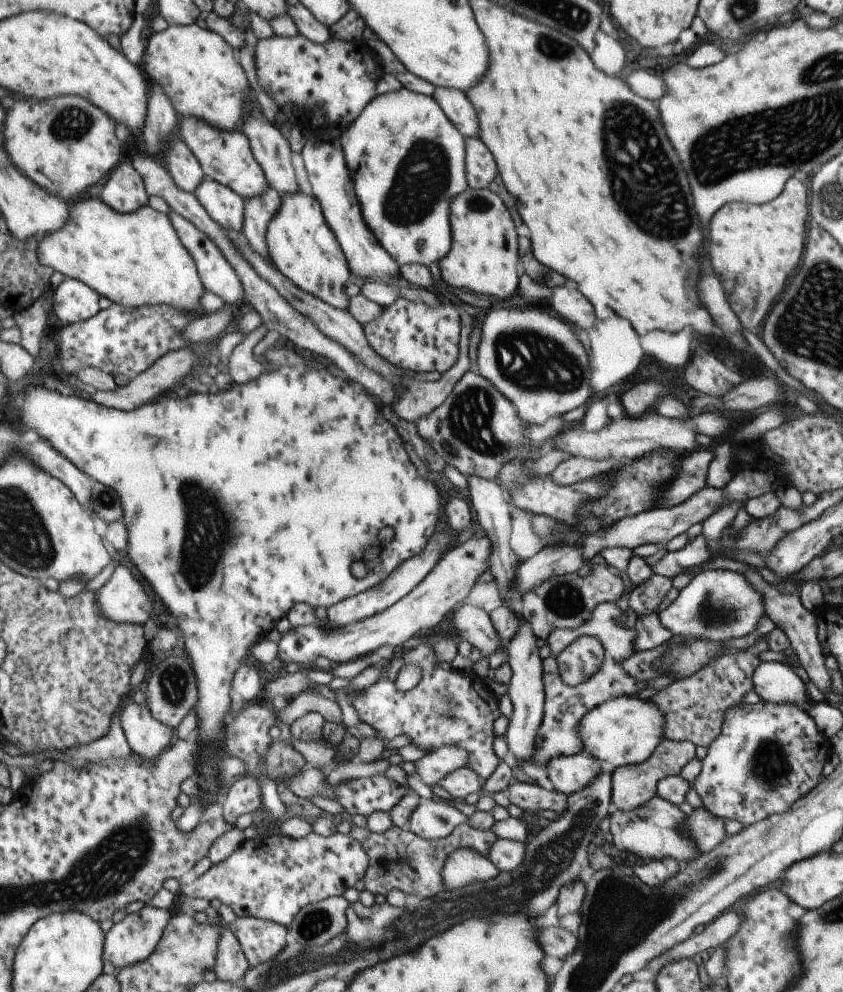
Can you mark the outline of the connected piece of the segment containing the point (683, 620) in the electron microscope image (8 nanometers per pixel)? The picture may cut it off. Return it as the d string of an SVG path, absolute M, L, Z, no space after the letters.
M727 569L706 570L692 576L687 585L679 590L677 598L665 610L657 612L659 624L665 630L669 630L671 634L680 634L683 637L707 638L711 642L726 642L746 636L755 630L759 618L763 618L763 616L765 616L765 612L763 612L763 606L761 606L759 592L755 592L739 572Z

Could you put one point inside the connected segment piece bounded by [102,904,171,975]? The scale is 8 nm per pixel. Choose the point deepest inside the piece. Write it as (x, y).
(132, 940)

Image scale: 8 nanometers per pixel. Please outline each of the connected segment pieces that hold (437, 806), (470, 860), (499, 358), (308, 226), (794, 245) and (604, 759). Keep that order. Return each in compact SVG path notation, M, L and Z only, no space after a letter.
M420 797L419 804L409 816L407 828L423 840L439 840L446 837L457 824L467 822L468 813L460 807L454 808Z
M457 848L451 852L441 868L441 880L443 891L459 890L467 884L473 882L487 882L490 878L495 878L499 870L491 864L488 856L479 856L471 848Z
M501 308L488 312L480 323L479 342L476 342L476 350L471 350L477 370L483 378L487 378L489 384L493 384L493 388L497 388L503 398L507 398L515 406L521 422L540 425L551 416L569 412L587 402L591 394L589 378L595 369L589 366L589 356L581 341L573 333L569 323L561 317L535 308L526 311Z
M300 188L289 194L281 194L280 197L281 204L265 230L267 254L272 265L311 296L333 308L347 309L350 298L345 294L345 285L349 280L349 268L339 243L323 218L319 202L313 196L301 192Z
M793 176L783 184L781 194L761 206L725 204L709 220L709 258L713 274L723 286L729 308L746 330L765 320L783 284L801 260L807 230L805 186Z
M617 696L589 710L577 722L575 730L577 738L581 740L583 751L611 773L617 766L637 764L651 756L655 746L663 740L663 714L647 697Z

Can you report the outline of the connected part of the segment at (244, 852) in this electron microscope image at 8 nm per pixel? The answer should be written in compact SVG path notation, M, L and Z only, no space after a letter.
M313 831L299 840L281 834L279 836L257 834L251 840L244 840L233 854L223 862L211 865L191 883L179 883L179 893L207 901L217 898L220 904L231 908L237 917L263 919L286 927L304 906L332 896L342 896L346 888L351 888L357 880L362 880L367 866L367 855L360 843L353 840L349 834L335 833L323 837Z

